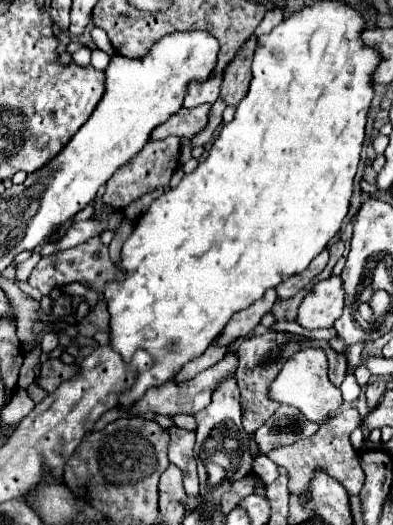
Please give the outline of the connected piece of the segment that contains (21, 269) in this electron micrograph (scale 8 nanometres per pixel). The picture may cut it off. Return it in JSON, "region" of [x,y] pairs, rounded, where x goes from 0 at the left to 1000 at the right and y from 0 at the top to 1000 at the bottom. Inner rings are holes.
{"region":[[[89,478],[69,497],[59,497],[59,501],[48,501],[41,507],[41,528],[51,535],[69,535],[74,526],[79,524],[79,516],[84,516],[84,509],[94,505],[94,497],[99,497],[104,490],[99,490],[99,482]]]}

